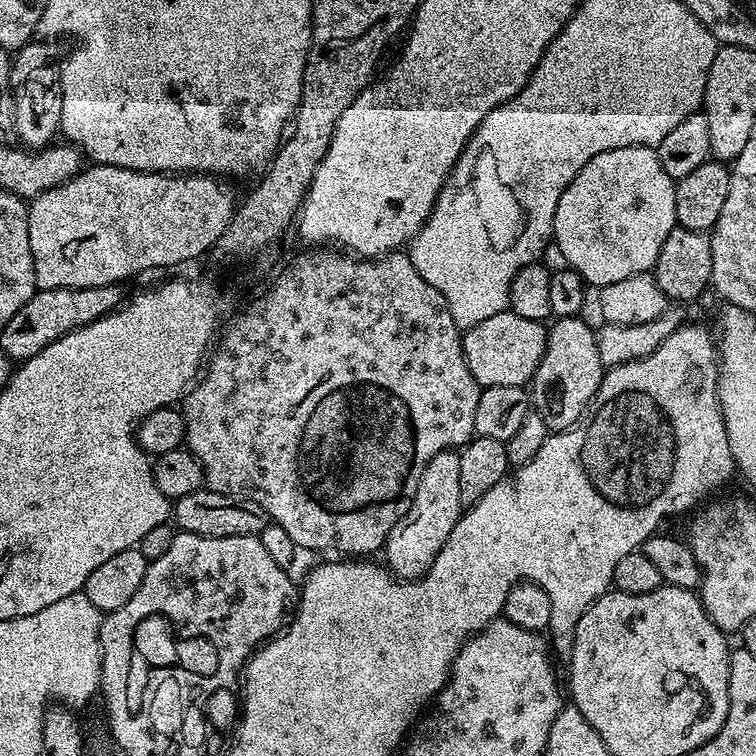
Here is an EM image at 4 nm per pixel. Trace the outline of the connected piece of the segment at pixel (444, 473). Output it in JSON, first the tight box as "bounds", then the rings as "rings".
{"bounds":[383,450,466,580],"rings":[[[449,450],[439,452],[426,462],[426,470],[422,470],[422,479],[418,481],[418,490],[414,490],[412,505],[386,538],[383,559],[388,571],[401,580],[418,580],[428,573],[430,566],[434,566],[434,558],[438,558],[438,550],[446,546],[450,530],[454,530],[466,507],[462,502],[462,489],[458,487],[459,461],[459,451]]]}

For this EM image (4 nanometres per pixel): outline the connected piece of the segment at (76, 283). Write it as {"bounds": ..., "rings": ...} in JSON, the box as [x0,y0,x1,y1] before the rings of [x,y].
{"bounds":[28,164,238,290],"rings":[[[92,164],[85,167],[74,178],[65,184],[46,190],[28,204],[28,229],[30,230],[30,254],[34,254],[37,289],[62,290],[63,288],[93,288],[107,284],[120,284],[139,272],[148,272],[151,268],[172,268],[175,264],[188,264],[199,258],[203,252],[211,253],[216,247],[218,238],[226,234],[230,218],[238,207],[238,196],[232,193],[231,183],[211,174],[165,174],[163,172],[139,172],[122,166],[109,164]]]}

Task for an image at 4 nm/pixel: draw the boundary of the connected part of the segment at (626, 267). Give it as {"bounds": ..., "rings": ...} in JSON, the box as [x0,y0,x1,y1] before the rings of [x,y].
{"bounds":[550,146,677,289],"rings":[[[622,146],[618,150],[594,154],[594,158],[590,158],[590,162],[578,170],[574,182],[562,190],[562,198],[558,198],[558,210],[554,210],[550,236],[559,259],[564,259],[561,261],[573,268],[583,278],[585,285],[596,284],[597,289],[622,282],[622,278],[630,278],[634,274],[651,273],[658,262],[662,242],[666,242],[666,234],[677,227],[675,193],[676,181],[666,174],[666,170],[662,170],[655,147]]]}

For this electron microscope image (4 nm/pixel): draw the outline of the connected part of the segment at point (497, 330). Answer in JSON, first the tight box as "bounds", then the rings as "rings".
{"bounds":[462,310,548,388],"rings":[[[505,310],[494,314],[494,318],[486,318],[486,322],[478,322],[478,326],[463,333],[462,339],[466,366],[470,366],[470,374],[474,374],[481,388],[524,388],[538,370],[538,362],[542,362],[548,341],[548,328],[539,320],[522,318],[522,314]]]}

